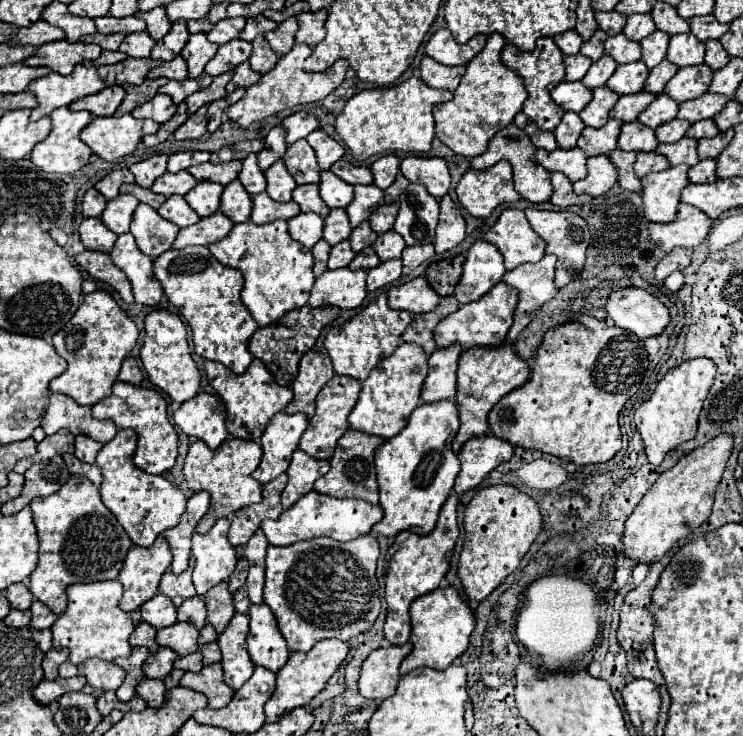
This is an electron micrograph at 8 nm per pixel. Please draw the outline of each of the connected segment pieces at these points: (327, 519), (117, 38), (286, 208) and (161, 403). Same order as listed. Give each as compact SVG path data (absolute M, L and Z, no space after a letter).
M309 491L293 507L283 511L279 519L265 519L261 529L271 545L293 545L297 541L307 541L315 537L331 537L335 541L351 541L359 535L371 533L371 527L383 519L383 509L379 505L369 505L361 499L337 499Z
M93 33L93 35L83 35L83 43L97 43L101 49L117 51L121 41L125 39L125 33L113 33L113 35L103 35L103 33Z
M265 191L259 195L253 195L251 221L257 225L265 225L265 223L271 223L275 219L291 219L299 213L301 211L299 211L299 205L295 201L279 203L279 201L273 201Z
M117 381L113 385L113 393L93 407L93 415L95 419L111 419L117 429L133 429L137 433L139 445L135 451L135 465L139 469L153 475L161 475L173 467L177 459L179 439L175 427L167 419L167 403L157 391Z

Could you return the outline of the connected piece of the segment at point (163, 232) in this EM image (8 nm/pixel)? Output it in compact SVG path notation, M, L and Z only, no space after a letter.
M139 205L137 211L133 213L131 221L131 233L137 241L137 247L149 255L151 259L159 257L167 249L171 249L179 227L173 225L171 221L163 219L155 209L147 205Z

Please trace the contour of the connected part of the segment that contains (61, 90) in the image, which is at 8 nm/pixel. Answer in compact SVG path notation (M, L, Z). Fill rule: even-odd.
M77 65L75 71L67 77L49 73L47 77L35 79L29 83L29 91L37 97L37 107L31 113L31 121L39 121L45 115L51 115L51 111L59 107L69 107L73 101L99 93L107 85L103 79L99 79L95 67Z

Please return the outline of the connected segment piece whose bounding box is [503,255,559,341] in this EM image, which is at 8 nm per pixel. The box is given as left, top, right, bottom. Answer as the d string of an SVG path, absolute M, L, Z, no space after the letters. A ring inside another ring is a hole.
M545 255L541 261L533 265L519 265L503 275L503 283L519 291L515 321L507 335L509 341L515 341L517 335L533 319L533 313L557 295L559 289L555 285L555 261L555 255Z

